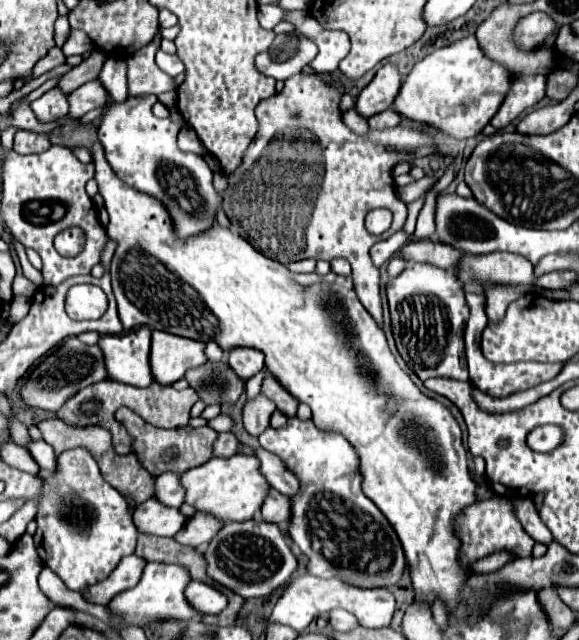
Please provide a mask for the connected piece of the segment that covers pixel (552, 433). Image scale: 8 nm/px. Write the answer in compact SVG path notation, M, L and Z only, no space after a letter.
M539 425L527 435L527 445L539 453L549 453L559 443L561 443L561 429L555 425Z

